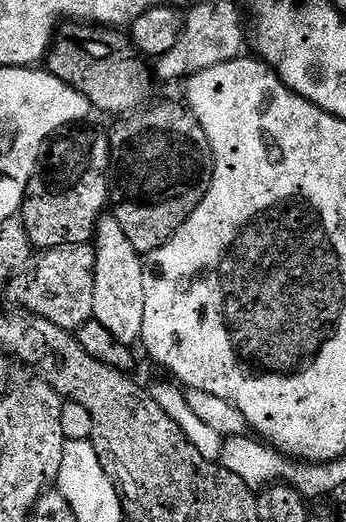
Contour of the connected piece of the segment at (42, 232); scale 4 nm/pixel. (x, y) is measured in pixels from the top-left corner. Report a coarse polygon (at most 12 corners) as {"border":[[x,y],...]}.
{"border":[[109,149],[28,181],[18,216],[35,249],[95,237]]}

